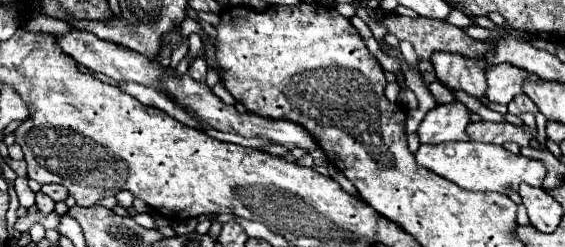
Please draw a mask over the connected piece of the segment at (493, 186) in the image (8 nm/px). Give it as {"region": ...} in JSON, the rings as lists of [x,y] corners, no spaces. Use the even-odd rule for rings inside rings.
{"region":[[[448,141],[440,143],[436,147],[432,145],[420,145],[416,151],[416,163],[420,167],[426,167],[428,171],[434,171],[436,175],[460,185],[468,191],[494,191],[508,195],[510,191],[518,191],[520,183],[528,183],[532,187],[540,187],[542,179],[546,175],[546,169],[536,159],[526,159],[524,155],[512,155],[500,145],[486,145],[476,141]]]}

